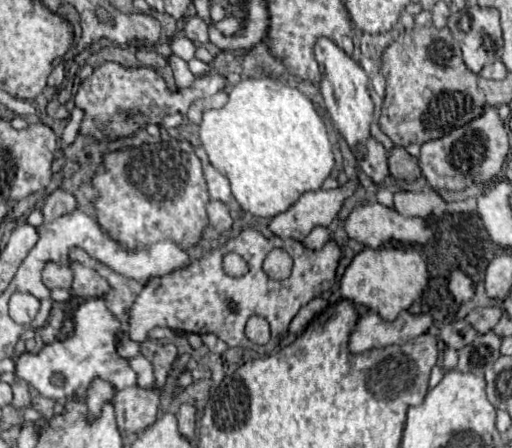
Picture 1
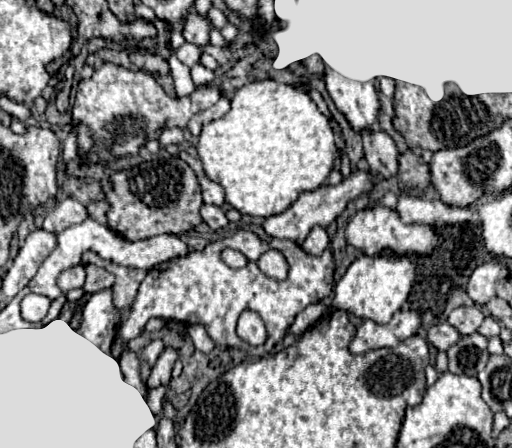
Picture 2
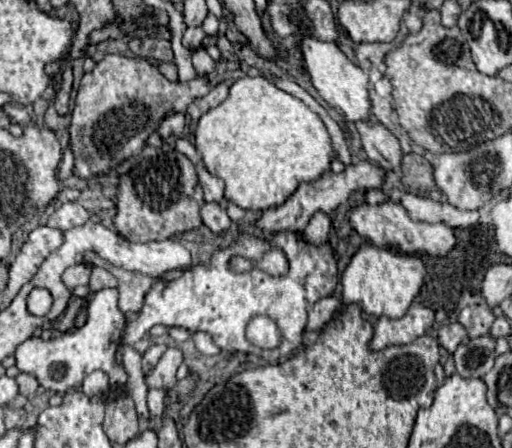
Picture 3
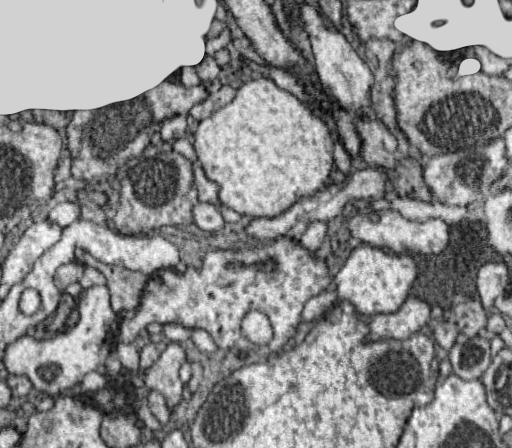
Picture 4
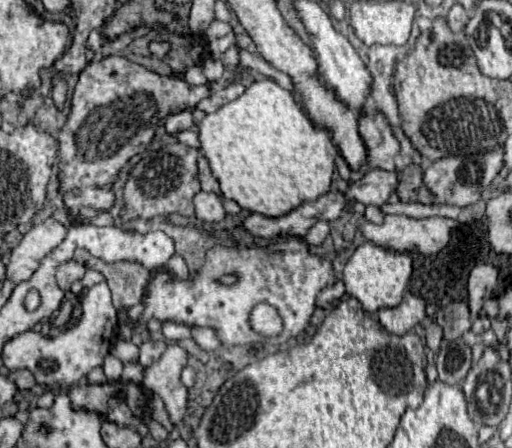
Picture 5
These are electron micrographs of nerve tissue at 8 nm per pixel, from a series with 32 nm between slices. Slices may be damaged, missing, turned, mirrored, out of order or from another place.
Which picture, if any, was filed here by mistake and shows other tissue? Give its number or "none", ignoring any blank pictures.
none

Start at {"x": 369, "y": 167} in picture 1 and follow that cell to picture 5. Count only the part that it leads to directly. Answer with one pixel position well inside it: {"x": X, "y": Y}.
{"x": 375, "y": 130}

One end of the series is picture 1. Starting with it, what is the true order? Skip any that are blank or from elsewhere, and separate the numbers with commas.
1, 2, 3, 4, 5

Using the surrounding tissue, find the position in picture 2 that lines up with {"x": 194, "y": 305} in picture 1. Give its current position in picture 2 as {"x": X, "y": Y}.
{"x": 188, "y": 290}

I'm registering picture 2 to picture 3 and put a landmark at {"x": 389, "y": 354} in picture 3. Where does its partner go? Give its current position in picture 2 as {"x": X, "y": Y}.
{"x": 374, "y": 354}

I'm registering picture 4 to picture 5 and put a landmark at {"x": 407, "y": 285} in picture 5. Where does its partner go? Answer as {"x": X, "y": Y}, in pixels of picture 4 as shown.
{"x": 410, "y": 288}

